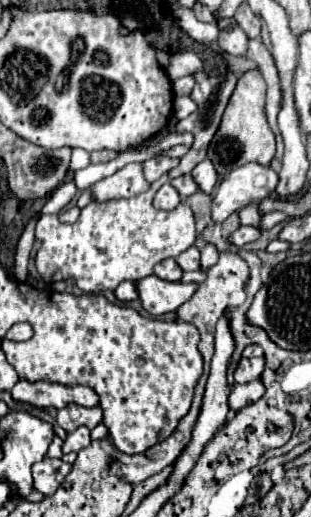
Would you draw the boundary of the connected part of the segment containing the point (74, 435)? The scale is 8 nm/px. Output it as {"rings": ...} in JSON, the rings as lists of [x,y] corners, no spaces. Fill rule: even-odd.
{"rings":[[[78,427],[76,431],[68,433],[64,445],[62,445],[62,453],[72,453],[72,451],[82,451],[84,447],[90,445],[90,429],[86,427]]]}

